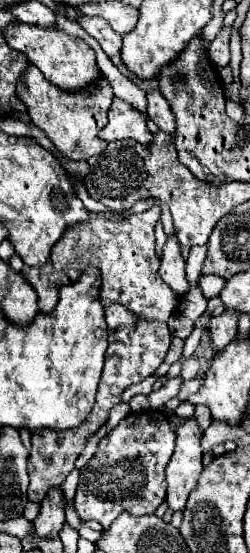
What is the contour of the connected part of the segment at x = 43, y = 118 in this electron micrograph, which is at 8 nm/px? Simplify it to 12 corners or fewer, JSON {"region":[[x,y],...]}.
{"region":[[34,64],[18,80],[30,120],[68,160],[108,144],[114,92],[104,74],[62,92]]}

